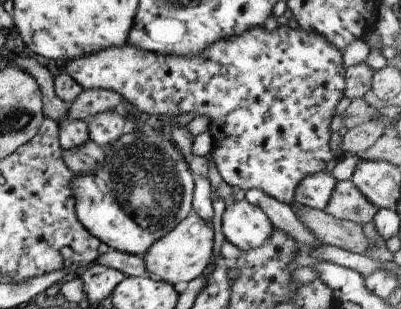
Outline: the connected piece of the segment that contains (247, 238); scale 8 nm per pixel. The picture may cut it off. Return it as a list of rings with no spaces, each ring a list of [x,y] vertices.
[[[243,198],[226,203],[220,229],[226,241],[239,250],[247,251],[259,247],[269,237],[273,225],[259,207]]]

